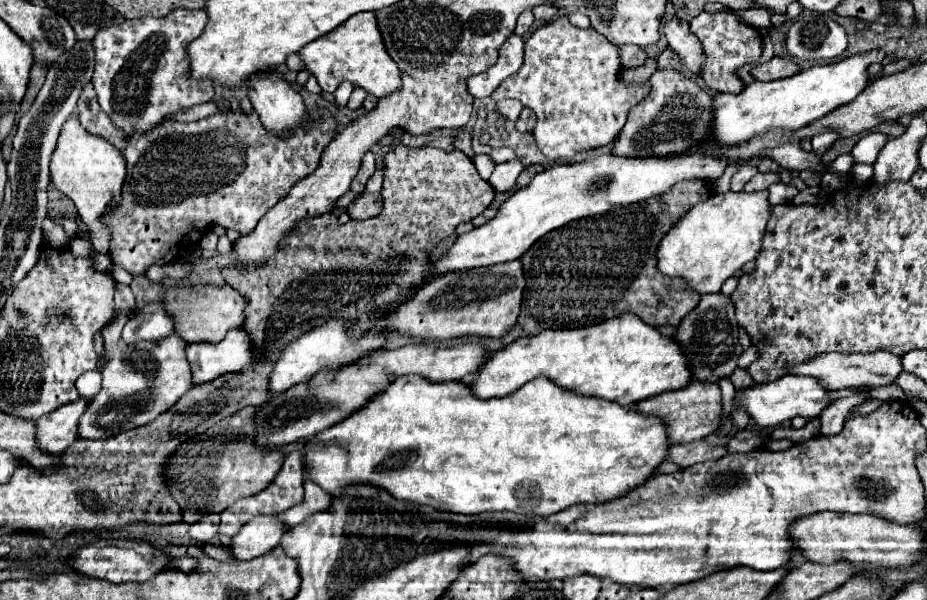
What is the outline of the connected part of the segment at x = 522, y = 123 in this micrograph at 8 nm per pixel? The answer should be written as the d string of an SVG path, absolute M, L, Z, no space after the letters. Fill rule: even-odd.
M524 107L522 113L520 113L520 119L516 121L516 129L518 129L520 133L530 133L532 127L534 127L534 123L536 123L536 115L532 113L532 109Z

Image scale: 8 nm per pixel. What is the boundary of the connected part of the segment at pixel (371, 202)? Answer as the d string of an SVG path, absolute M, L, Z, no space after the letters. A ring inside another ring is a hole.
M360 193L360 197L356 201L352 201L352 205L348 205L346 213L352 219L370 219L376 217L380 213L380 205L382 205L382 197L380 193Z

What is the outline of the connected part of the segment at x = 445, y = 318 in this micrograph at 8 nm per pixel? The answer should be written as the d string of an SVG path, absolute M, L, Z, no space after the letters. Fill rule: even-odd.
M518 259L504 265L490 265L488 269L480 267L440 275L424 285L410 301L402 303L400 309L388 317L388 327L402 335L410 333L430 341L446 341L458 335L502 337L516 325L522 291L524 271Z

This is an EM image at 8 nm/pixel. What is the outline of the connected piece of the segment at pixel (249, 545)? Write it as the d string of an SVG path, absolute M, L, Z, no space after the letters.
M276 515L252 517L252 521L248 521L248 525L244 525L244 529L240 529L240 533L230 539L230 555L236 561L256 559L272 551L286 531L288 529L276 521Z

